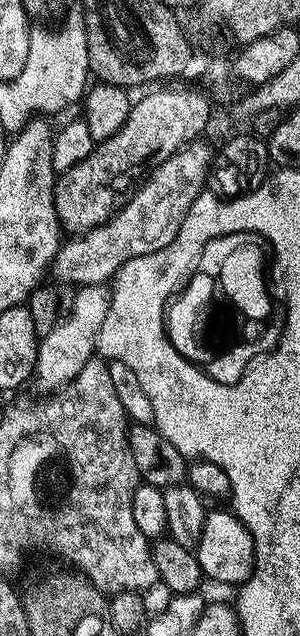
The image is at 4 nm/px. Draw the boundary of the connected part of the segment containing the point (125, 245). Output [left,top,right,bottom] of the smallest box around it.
[52,141,212,289]

